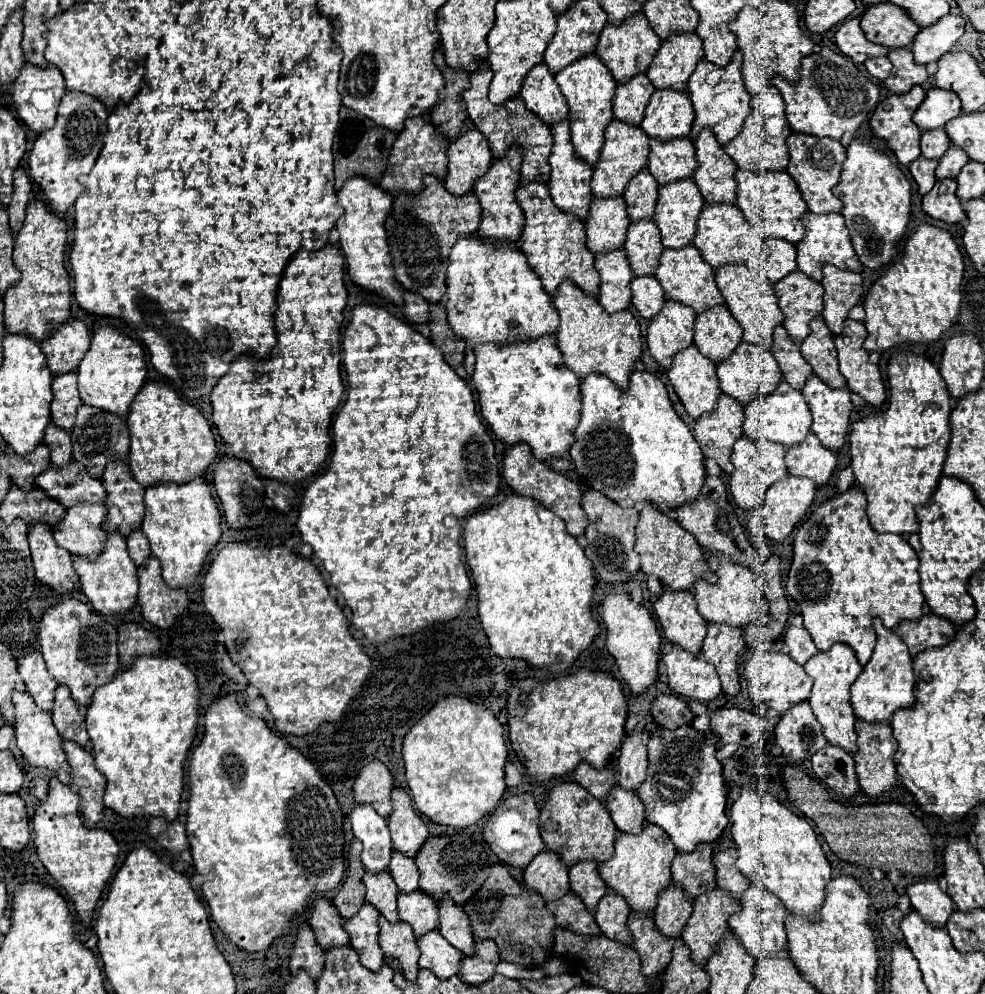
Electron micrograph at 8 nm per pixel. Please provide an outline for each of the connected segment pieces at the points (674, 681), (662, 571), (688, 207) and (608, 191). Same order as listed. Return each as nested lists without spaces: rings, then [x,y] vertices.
[[[673,646],[661,660],[675,694],[699,702],[711,702],[721,694],[721,680],[715,668],[685,652],[681,646]]]
[[[643,504],[639,524],[635,528],[635,536],[637,536],[635,550],[641,556],[641,570],[645,574],[657,576],[663,582],[663,586],[671,590],[689,590],[697,580],[717,582],[713,576],[713,570],[703,558],[703,552],[697,540],[689,532],[685,532],[677,524],[677,520],[671,520],[651,504]]]
[[[691,178],[659,188],[653,220],[661,230],[665,248],[683,248],[693,242],[703,206],[703,196]]]
[[[613,120],[605,132],[605,144],[599,156],[599,162],[593,170],[591,178],[591,190],[597,198],[609,198],[609,196],[623,196],[629,180],[641,172],[641,168],[647,168],[649,158],[649,138],[645,132],[641,132],[639,126],[629,126],[625,122]]]

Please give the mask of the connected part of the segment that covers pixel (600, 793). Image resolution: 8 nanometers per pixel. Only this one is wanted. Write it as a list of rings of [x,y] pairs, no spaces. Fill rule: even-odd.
[[[581,762],[577,766],[577,770],[573,772],[573,778],[575,778],[577,784],[581,784],[591,796],[595,796],[601,802],[605,802],[609,792],[611,792],[611,788],[617,786],[615,774],[609,768],[595,770],[593,766],[589,766],[585,762]]]

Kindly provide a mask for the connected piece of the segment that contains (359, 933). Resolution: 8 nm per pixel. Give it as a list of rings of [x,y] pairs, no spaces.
[[[363,904],[361,912],[345,920],[345,930],[351,936],[351,948],[359,954],[361,964],[371,972],[379,972],[383,966],[383,956],[379,948],[379,912],[371,904]]]

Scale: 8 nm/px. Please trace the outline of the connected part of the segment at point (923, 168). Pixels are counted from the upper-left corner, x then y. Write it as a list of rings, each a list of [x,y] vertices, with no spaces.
[[[919,156],[917,160],[913,160],[909,164],[909,172],[919,186],[921,196],[927,194],[935,186],[935,182],[937,182],[935,168],[937,168],[937,160],[929,160],[929,158],[923,158],[923,156]]]

